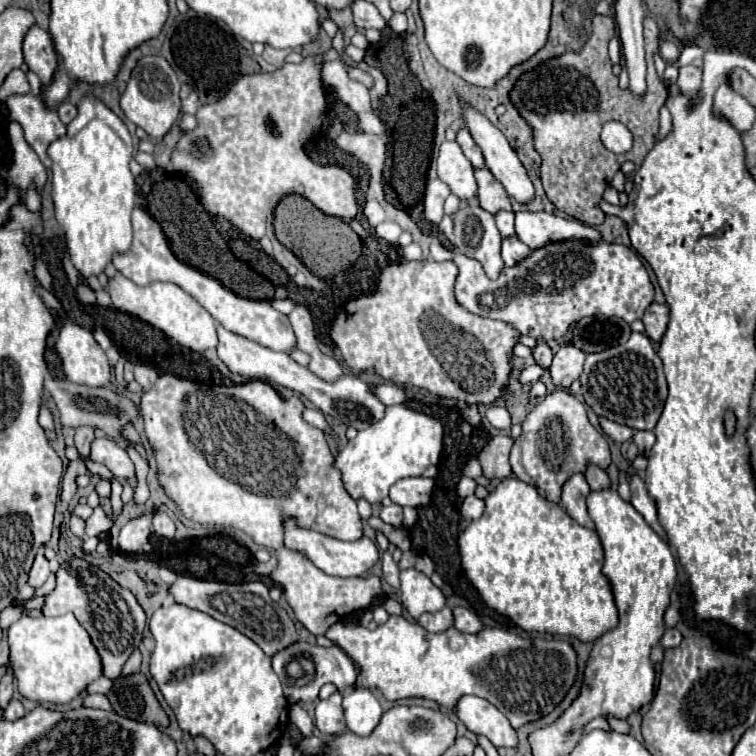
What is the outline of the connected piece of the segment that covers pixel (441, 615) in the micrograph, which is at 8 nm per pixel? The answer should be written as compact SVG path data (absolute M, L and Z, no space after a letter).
M444 607L442 611L438 613L426 613L426 615L420 615L418 623L430 631L430 633L438 633L438 631L444 631L452 625L452 611L448 607Z

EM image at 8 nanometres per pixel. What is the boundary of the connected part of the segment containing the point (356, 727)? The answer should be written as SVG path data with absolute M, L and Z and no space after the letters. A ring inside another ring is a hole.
M358 687L356 691L346 693L344 701L342 701L342 709L344 709L348 729L362 737L366 737L374 731L374 727L378 725L380 715L382 715L378 697L366 687Z

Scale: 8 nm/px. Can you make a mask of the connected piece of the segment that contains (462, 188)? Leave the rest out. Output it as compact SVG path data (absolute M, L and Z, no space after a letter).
M456 141L442 143L438 155L438 177L448 183L460 201L470 201L476 197L478 185L474 179L474 169Z

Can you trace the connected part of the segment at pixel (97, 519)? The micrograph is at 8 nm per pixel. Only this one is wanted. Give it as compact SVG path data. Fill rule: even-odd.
M102 505L94 509L94 513L86 519L86 535L100 535L104 531L104 525L102 523L112 523L106 515L104 515L104 509Z

